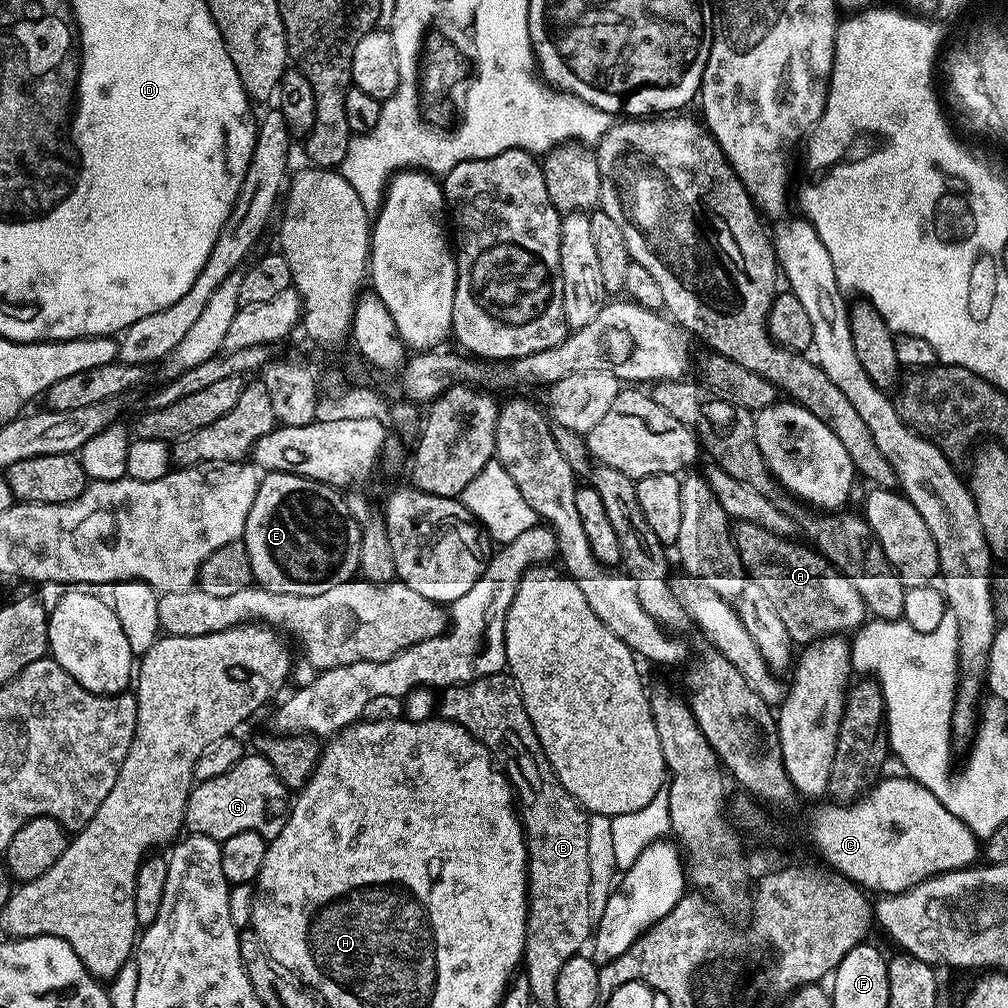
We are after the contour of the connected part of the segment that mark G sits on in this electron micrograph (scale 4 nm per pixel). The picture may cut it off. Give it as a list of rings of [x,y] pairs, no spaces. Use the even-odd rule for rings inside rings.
[[[245,754],[225,773],[201,780],[193,787],[186,802],[184,828],[221,842],[243,832],[257,832],[271,838],[286,826],[289,811],[290,789],[281,782],[274,766],[262,755]]]

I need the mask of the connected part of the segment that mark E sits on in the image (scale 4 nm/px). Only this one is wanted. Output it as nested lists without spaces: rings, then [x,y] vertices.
[[[269,472],[261,479],[254,506],[246,518],[243,541],[250,554],[253,581],[259,587],[278,594],[313,596],[322,594],[338,582],[346,582],[357,575],[360,567],[360,533],[362,527],[350,516],[344,496],[331,484],[323,484],[298,474]]]

